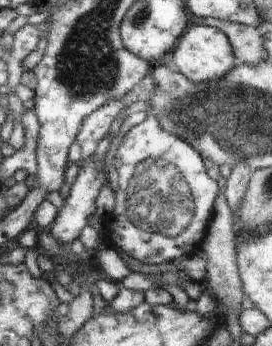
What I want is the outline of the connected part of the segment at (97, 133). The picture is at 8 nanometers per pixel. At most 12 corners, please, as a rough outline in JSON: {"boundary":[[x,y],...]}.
{"boundary":[[109,98],[82,122],[76,142],[83,160],[121,114],[123,98]]}

